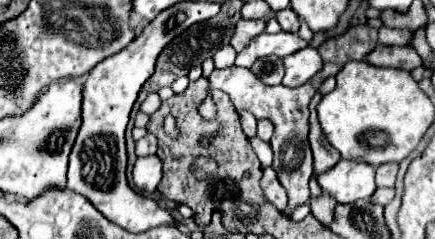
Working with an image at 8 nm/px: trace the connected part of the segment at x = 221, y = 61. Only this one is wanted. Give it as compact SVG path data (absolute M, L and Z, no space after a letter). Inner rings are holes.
M223 46L215 56L213 56L215 68L229 68L235 62L235 50L231 46Z

